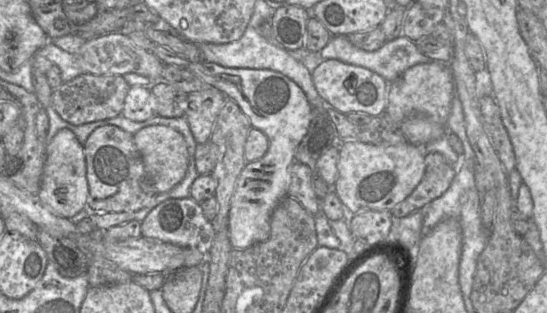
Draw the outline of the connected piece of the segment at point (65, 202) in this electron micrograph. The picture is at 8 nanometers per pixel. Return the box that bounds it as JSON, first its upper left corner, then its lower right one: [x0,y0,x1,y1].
[37,129,88,219]

